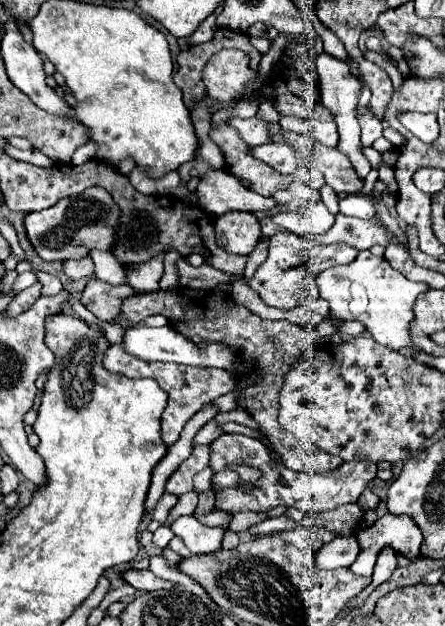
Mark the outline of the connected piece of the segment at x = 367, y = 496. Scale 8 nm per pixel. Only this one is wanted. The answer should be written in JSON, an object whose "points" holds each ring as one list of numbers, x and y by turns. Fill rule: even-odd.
{"points":[[366,489,366,491,362,493,362,497,358,499,358,505,360,505,360,509,362,509,362,515,360,515,360,519,364,517,364,513,366,513,368,509,374,509,374,511,376,511,378,503,380,503,378,495,374,495,374,493,372,493,372,489]]}

